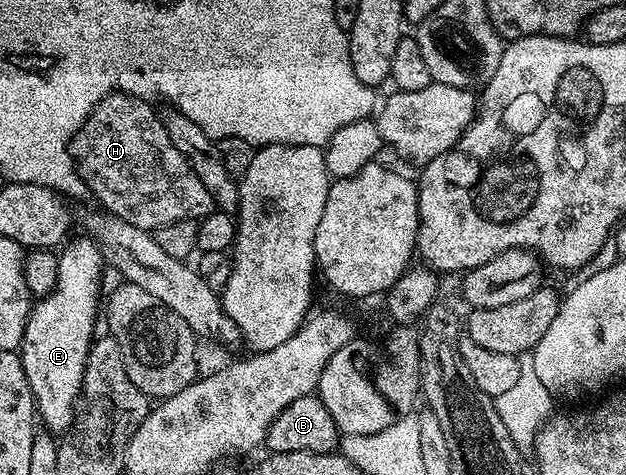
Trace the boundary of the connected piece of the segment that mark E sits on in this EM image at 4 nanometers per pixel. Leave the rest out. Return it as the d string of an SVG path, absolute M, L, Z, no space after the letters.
M87 237L74 239L63 248L63 251L65 250L64 255L62 251L59 256L60 264L56 274L56 288L49 295L37 298L33 302L32 312L28 314L24 329L24 342L18 348L20 360L26 373L26 381L32 390L32 398L35 410L38 412L39 422L45 423L43 426L52 433L57 433L56 431L60 431L59 433L67 432L74 422L73 407L80 395L80 385L84 376L88 350L91 349L94 342L92 330L96 327L96 306L99 308L102 303L102 295L100 299L100 274L106 271L105 261L96 244Z

